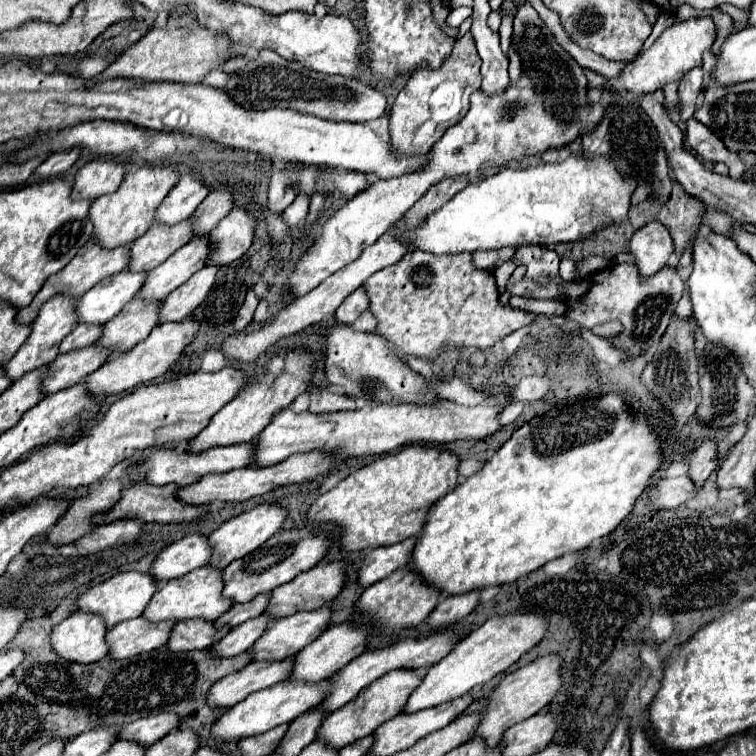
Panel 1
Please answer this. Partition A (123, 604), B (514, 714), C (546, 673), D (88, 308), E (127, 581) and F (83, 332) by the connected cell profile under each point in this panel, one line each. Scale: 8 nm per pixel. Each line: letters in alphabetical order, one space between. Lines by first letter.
A E
B C
D
F

